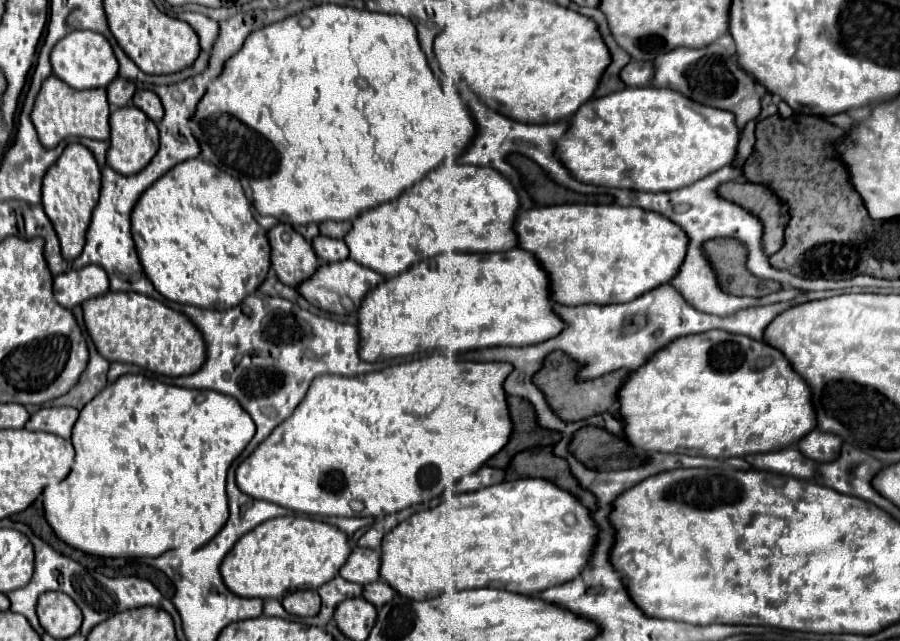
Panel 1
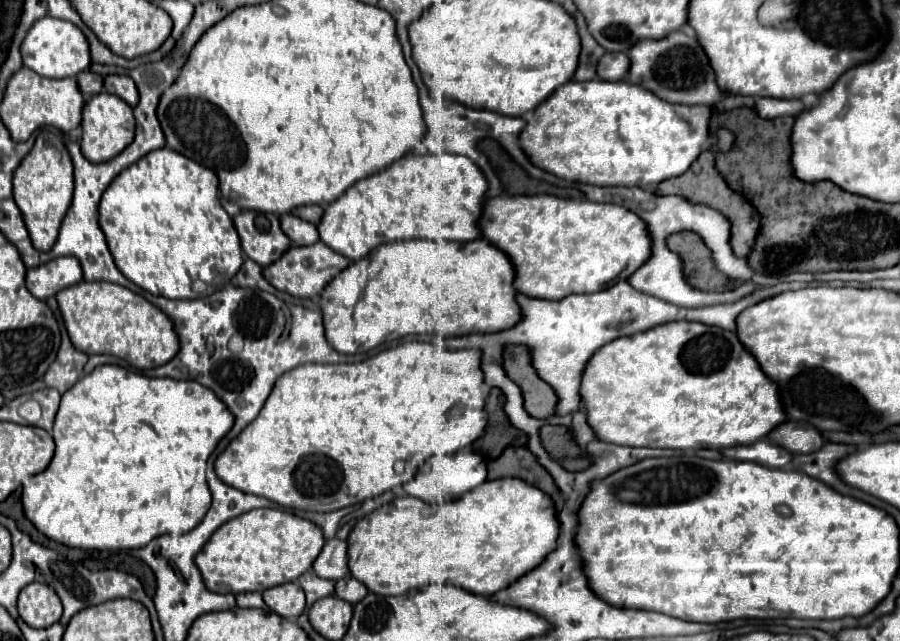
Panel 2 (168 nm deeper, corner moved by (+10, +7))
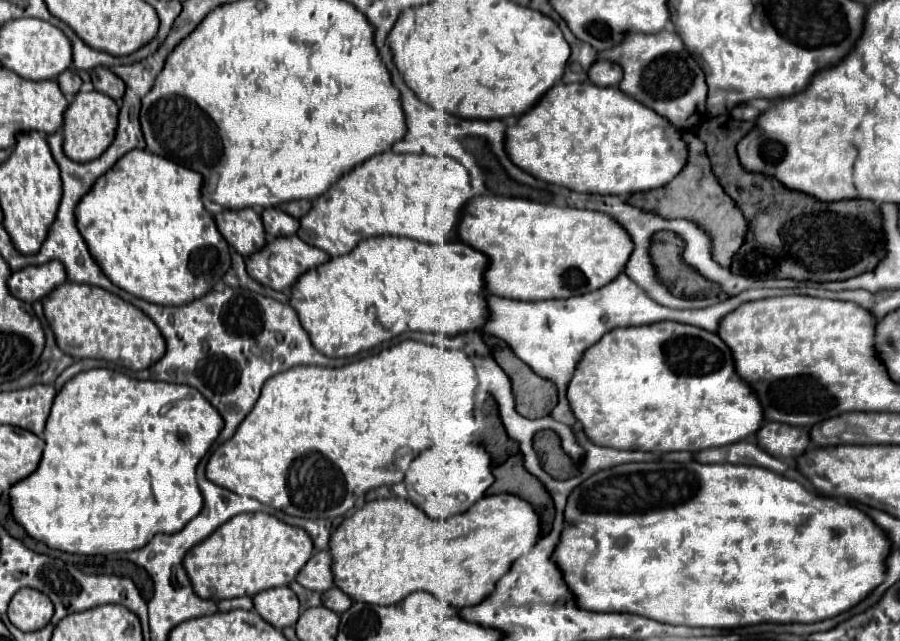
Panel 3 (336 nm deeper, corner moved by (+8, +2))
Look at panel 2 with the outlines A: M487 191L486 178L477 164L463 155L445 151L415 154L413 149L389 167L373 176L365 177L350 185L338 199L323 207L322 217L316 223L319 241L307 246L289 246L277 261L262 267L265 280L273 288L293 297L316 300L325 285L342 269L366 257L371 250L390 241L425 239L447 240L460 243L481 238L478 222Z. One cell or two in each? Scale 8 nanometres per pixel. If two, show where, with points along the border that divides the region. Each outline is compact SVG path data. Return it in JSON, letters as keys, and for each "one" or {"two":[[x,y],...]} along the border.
{"A":{"two":[[319,240],[336,251],[352,260]]}}

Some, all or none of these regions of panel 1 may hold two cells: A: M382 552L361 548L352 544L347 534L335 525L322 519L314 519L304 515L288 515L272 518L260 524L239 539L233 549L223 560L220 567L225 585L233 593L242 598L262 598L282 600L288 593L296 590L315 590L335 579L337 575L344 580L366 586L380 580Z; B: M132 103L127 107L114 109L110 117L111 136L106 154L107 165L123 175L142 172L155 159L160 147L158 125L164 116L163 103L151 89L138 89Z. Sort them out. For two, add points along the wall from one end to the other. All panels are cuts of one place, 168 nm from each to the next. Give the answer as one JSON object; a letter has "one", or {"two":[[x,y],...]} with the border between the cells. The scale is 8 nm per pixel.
{"A":{"two":[[352,544],[348,557],[338,570],[339,574]]},"B":{"two":[[132,104],[143,111],[157,125]]}}

